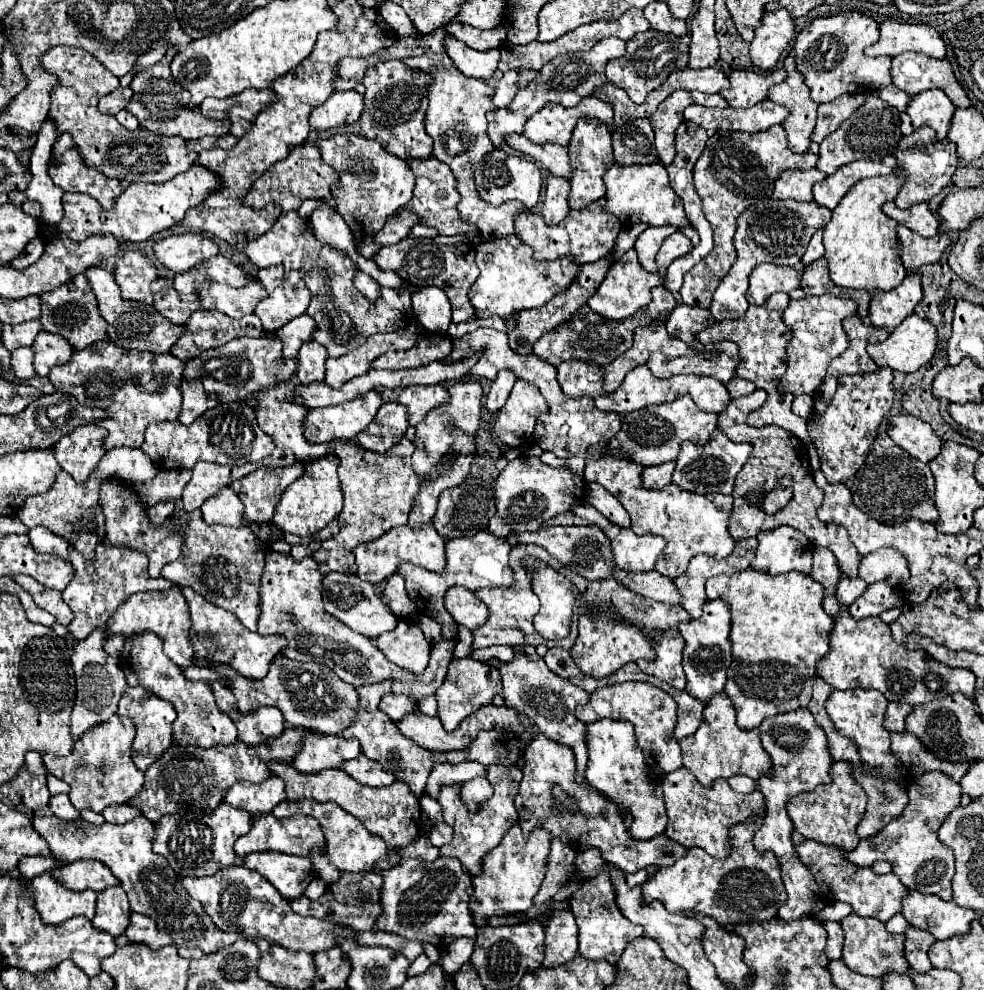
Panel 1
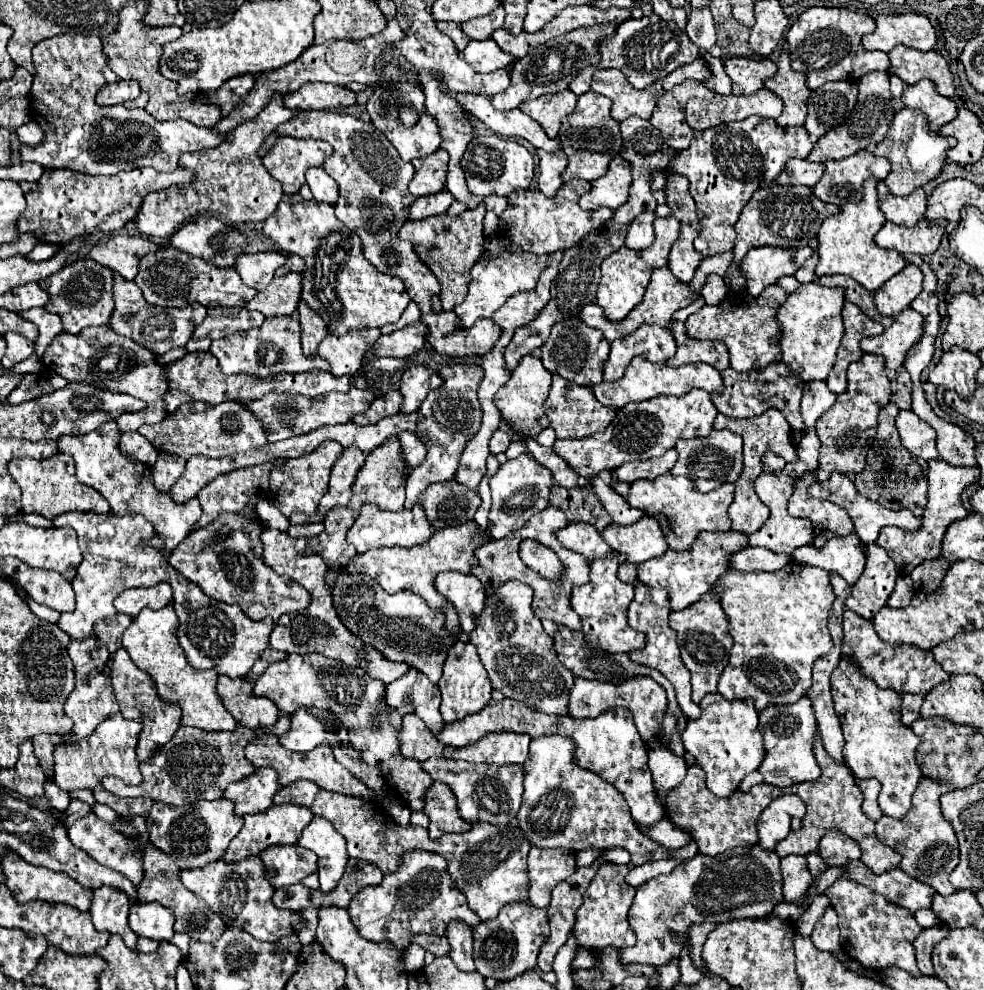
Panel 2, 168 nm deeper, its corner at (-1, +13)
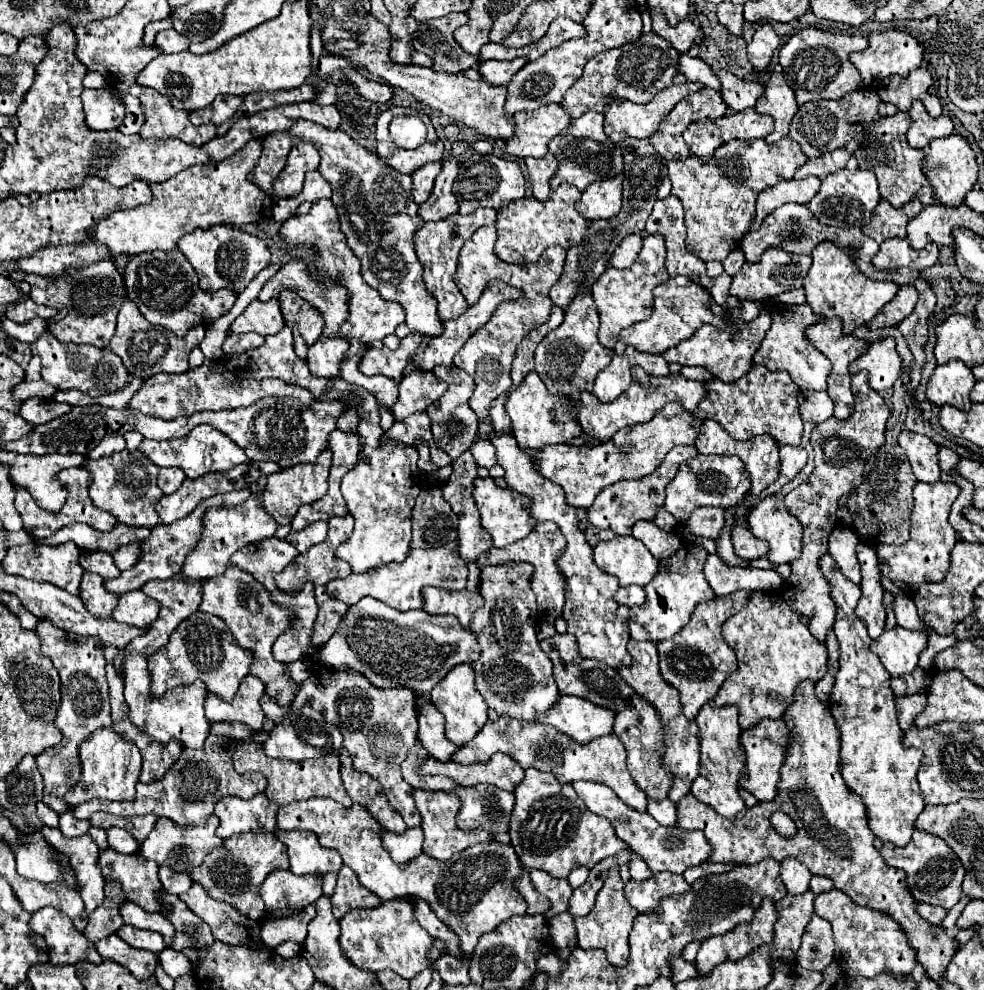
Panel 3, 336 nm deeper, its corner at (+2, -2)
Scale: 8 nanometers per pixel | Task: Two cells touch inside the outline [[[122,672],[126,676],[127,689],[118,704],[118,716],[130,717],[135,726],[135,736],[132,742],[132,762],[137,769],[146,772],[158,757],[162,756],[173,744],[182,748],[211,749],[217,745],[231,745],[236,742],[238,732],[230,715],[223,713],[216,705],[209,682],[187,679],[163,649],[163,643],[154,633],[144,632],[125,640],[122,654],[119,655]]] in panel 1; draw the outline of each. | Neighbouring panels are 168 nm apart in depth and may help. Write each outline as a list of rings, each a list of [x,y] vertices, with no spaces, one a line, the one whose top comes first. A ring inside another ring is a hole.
[[[144,632],[141,636],[125,640],[119,661],[127,686],[147,689],[159,699],[173,705],[177,714],[173,721],[173,744],[182,748],[211,749],[217,745],[231,745],[236,742],[236,725],[231,721],[230,715],[223,713],[216,705],[209,682],[187,679],[181,668],[166,656],[162,641],[154,633]]]
[[[130,687],[124,690],[118,704],[118,716],[130,717],[135,726],[135,736],[132,742],[132,762],[137,769],[146,772],[158,757],[173,745],[172,731],[173,721],[177,714],[171,703],[159,699],[151,691],[142,687]]]

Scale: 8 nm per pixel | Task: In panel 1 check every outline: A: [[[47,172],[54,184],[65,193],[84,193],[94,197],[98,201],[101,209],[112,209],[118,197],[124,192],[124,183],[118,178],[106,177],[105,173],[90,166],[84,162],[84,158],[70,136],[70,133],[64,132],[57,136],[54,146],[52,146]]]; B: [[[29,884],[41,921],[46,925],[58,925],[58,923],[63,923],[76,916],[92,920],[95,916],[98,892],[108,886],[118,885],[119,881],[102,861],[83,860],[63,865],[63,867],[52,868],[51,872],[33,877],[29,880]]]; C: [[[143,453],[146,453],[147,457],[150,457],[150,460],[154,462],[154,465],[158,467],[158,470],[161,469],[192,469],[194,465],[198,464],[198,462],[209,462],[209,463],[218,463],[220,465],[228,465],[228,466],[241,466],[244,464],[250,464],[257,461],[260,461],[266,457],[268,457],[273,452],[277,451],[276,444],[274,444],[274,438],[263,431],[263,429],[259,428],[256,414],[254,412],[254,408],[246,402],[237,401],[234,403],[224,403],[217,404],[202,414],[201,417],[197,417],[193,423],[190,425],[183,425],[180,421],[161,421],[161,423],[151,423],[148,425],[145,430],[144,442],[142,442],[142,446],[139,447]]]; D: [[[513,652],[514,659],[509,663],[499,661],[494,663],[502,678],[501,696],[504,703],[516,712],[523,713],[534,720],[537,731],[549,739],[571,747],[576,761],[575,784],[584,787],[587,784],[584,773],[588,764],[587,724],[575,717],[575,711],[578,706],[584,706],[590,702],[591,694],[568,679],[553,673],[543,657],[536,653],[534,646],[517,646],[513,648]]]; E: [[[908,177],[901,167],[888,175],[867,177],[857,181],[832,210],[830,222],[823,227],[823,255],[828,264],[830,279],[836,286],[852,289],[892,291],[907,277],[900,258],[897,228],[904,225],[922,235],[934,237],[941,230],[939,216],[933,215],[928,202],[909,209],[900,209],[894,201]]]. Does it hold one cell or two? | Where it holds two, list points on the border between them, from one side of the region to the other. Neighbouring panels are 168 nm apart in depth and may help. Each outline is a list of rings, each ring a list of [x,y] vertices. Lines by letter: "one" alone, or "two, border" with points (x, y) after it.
A: one
B: two, border (51, 872), (51, 875), (67, 888), (72, 890), (90, 889), (96, 894)
C: one
D: one
E: two, border (893, 201), (888, 200), (881, 209), (899, 224)

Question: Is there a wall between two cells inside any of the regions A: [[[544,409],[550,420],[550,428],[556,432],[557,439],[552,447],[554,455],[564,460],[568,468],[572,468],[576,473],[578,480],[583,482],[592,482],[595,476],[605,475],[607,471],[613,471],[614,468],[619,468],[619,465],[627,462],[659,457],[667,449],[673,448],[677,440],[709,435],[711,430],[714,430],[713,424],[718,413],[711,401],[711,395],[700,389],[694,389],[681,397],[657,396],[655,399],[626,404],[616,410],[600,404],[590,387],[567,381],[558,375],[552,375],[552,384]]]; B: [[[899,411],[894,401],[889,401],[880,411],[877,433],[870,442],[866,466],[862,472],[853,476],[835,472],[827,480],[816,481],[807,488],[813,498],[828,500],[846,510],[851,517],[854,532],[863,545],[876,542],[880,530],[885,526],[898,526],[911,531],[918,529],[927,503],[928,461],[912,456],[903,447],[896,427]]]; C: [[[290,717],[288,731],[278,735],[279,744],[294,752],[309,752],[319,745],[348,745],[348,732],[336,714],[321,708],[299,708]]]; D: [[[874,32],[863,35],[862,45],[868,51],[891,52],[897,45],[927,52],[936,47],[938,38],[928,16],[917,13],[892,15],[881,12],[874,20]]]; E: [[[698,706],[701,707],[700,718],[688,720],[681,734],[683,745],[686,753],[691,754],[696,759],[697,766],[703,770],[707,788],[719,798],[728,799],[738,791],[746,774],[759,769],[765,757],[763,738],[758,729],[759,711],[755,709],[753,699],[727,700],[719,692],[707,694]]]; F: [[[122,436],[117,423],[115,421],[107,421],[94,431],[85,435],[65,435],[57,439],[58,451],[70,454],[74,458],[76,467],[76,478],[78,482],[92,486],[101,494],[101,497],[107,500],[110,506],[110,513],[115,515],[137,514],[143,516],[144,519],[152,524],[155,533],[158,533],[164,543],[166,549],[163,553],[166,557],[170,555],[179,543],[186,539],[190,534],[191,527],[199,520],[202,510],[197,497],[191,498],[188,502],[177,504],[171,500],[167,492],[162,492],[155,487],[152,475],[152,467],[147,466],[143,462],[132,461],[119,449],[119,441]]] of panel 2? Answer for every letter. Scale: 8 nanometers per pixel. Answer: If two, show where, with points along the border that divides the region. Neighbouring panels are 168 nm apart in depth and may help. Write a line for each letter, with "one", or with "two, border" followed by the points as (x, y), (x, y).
A: two, border (616, 410), (613, 419), (602, 431), (578, 438), (557, 439)
B: two, border (852, 476), (854, 487), (862, 495), (890, 509), (905, 508), (919, 517)
C: one
D: one
E: one
F: one

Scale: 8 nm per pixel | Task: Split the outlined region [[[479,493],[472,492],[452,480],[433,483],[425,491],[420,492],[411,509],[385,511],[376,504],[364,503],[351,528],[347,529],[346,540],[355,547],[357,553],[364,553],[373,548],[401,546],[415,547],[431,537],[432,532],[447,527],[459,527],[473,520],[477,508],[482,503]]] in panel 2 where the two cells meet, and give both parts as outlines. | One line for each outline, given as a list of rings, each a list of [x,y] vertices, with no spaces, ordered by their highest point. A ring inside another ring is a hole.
[[[452,479],[431,484],[419,493],[416,503],[424,510],[431,528],[438,531],[474,521],[473,516],[482,503],[479,496]]]
[[[364,503],[359,510],[359,515],[351,528],[347,529],[346,540],[349,545],[355,547],[357,553],[364,553],[373,548],[384,548],[401,546],[406,548],[415,547],[431,537],[434,529],[428,523],[424,510],[415,503],[411,509],[401,509],[399,511],[385,511],[378,508],[376,504]]]

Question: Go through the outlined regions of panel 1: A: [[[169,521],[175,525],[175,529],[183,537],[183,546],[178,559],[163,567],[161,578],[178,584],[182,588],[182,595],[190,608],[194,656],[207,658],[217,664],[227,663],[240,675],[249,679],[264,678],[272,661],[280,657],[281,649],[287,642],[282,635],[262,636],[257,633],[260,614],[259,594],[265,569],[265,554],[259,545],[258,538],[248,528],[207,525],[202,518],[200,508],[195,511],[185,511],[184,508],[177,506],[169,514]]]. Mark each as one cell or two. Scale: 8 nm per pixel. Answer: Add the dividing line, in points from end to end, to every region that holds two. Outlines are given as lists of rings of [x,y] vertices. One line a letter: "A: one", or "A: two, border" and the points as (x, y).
A: two, border (182, 588), (187, 586), (212, 604), (225, 608), (247, 629), (256, 632)

